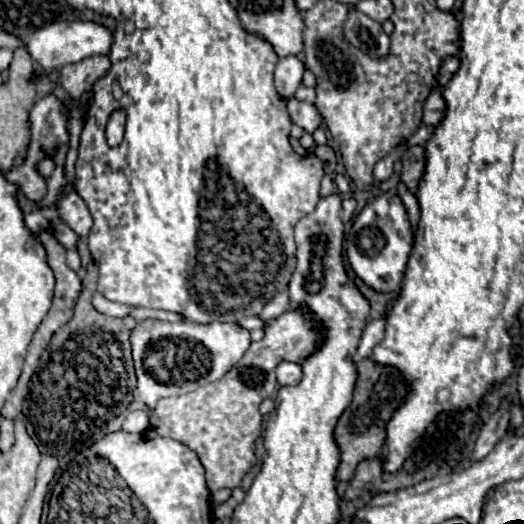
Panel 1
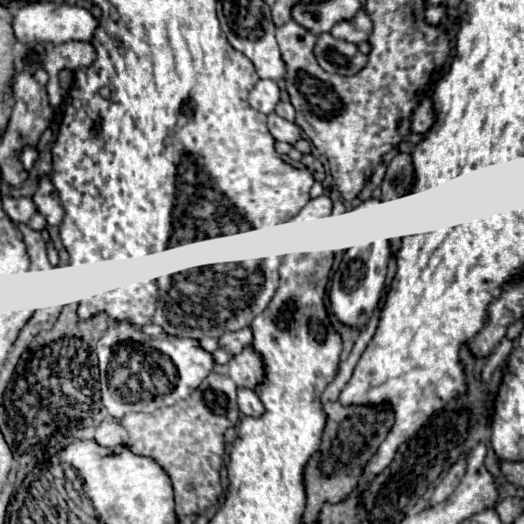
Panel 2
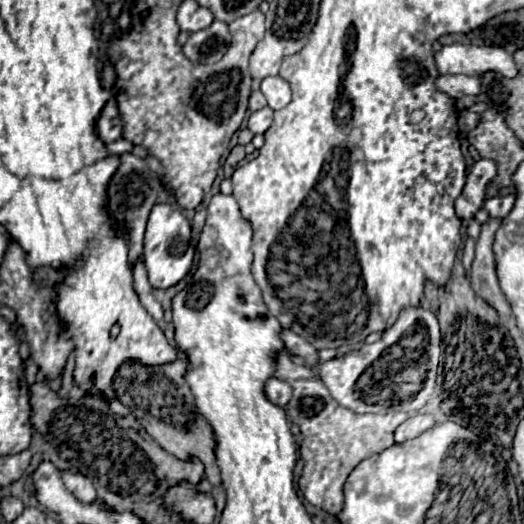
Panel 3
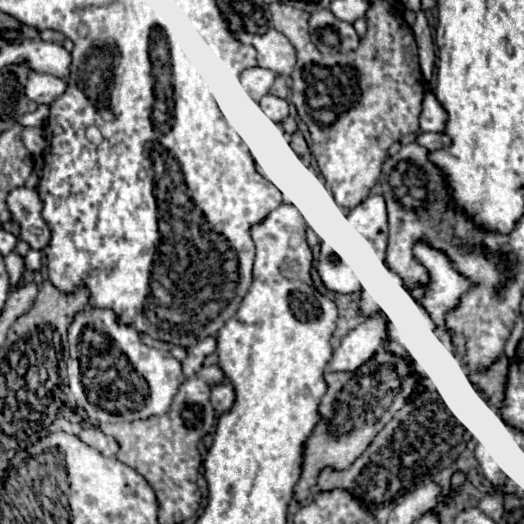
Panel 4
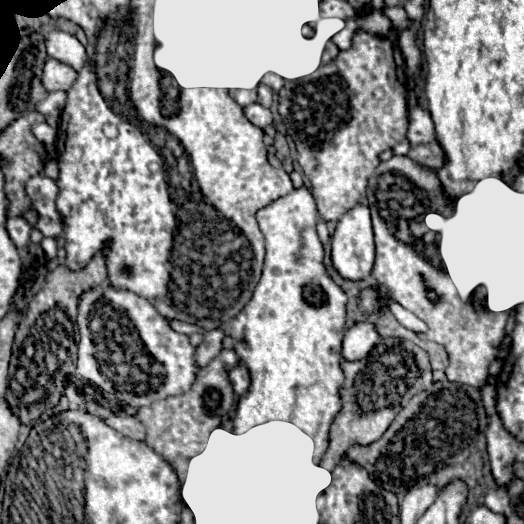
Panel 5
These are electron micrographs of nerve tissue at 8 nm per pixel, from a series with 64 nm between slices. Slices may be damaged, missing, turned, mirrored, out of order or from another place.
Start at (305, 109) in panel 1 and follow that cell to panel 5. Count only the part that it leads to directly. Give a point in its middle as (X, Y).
(259, 115)

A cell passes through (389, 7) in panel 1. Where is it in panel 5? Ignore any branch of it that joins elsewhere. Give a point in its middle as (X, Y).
(333, 11)

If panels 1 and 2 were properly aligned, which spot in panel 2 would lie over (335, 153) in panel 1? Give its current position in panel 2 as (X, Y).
(324, 166)

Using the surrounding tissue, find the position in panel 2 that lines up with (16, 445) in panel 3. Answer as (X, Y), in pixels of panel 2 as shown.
(503, 448)

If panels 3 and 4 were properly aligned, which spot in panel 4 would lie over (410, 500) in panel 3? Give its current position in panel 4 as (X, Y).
(94, 520)

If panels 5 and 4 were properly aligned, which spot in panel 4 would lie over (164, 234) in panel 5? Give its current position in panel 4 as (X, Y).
(150, 245)

